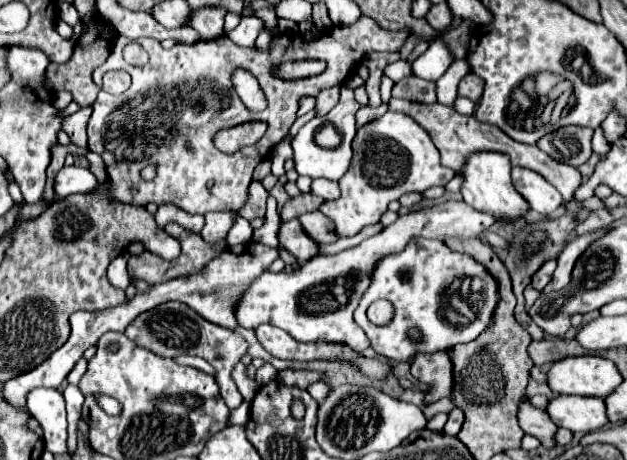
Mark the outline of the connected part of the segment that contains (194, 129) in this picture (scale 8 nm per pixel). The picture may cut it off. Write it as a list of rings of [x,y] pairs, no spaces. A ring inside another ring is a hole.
[[[361,17],[355,25],[333,27],[313,41],[305,41],[301,33],[287,35],[287,41],[273,41],[267,51],[239,47],[225,35],[213,41],[197,41],[193,45],[177,43],[171,49],[161,47],[155,39],[139,39],[137,43],[149,53],[149,63],[141,67],[133,67],[123,59],[123,47],[129,39],[119,37],[111,49],[111,57],[93,71],[93,81],[101,91],[93,103],[93,115],[87,127],[89,149],[103,157],[109,181],[117,185],[115,195],[119,201],[133,205],[171,203],[187,213],[237,211],[249,199],[253,169],[267,159],[273,147],[289,133],[297,117],[299,97],[317,95],[331,85],[343,83],[353,65],[361,63],[369,51],[399,51],[407,37],[407,31],[387,31],[371,17]],[[287,59],[323,59],[327,61],[327,69],[321,75],[303,79],[281,79],[273,75],[273,67]],[[235,67],[249,69],[257,77],[267,93],[269,105],[265,111],[249,113],[245,105],[241,105],[241,99],[229,81]],[[109,69],[123,69],[133,77],[131,87],[123,95],[109,95],[103,91],[101,79]],[[251,119],[263,119],[269,123],[267,133],[255,145],[243,147],[235,155],[225,155],[211,143],[217,129],[247,123]],[[185,139],[191,143],[193,151],[185,147]],[[147,163],[159,165],[157,179],[153,181],[143,181],[139,177],[139,171]]]

